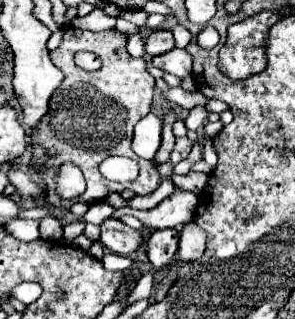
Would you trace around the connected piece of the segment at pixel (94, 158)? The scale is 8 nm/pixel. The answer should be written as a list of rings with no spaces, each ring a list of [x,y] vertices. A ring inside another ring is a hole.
[[[68,27],[64,31],[62,45],[50,53],[52,63],[64,71],[66,79],[64,83],[54,91],[50,99],[50,111],[42,119],[38,131],[32,135],[32,151],[34,157],[40,157],[40,153],[54,153],[48,161],[48,171],[42,175],[46,183],[46,201],[54,209],[70,209],[72,203],[84,201],[84,203],[98,203],[104,201],[110,193],[122,193],[124,189],[132,189],[138,195],[148,195],[156,191],[160,183],[160,175],[156,171],[156,165],[144,159],[138,159],[138,155],[132,151],[132,129],[134,125],[150,113],[150,101],[154,93],[154,77],[146,71],[144,59],[134,59],[126,51],[126,33],[120,31],[82,31]],[[80,49],[88,49],[96,53],[102,59],[102,69],[88,73],[74,65],[74,53]],[[110,155],[124,155],[132,157],[140,163],[140,175],[132,183],[112,183],[108,181],[100,171],[98,165],[110,157]],[[64,163],[74,163],[80,167],[86,179],[86,191],[70,201],[64,201],[56,195],[56,173]]]

